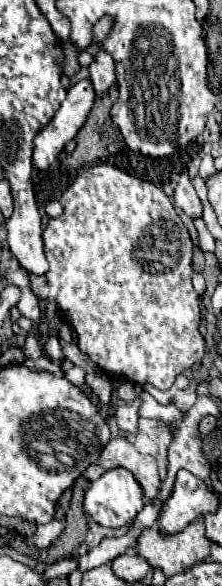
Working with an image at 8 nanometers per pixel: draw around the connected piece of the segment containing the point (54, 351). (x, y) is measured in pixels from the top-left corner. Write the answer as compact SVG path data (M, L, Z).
M49 335L49 337L47 337L47 343L45 343L45 353L47 353L47 357L51 357L53 361L63 361L63 353L61 353L61 343L59 343L59 337L53 337L53 335Z

